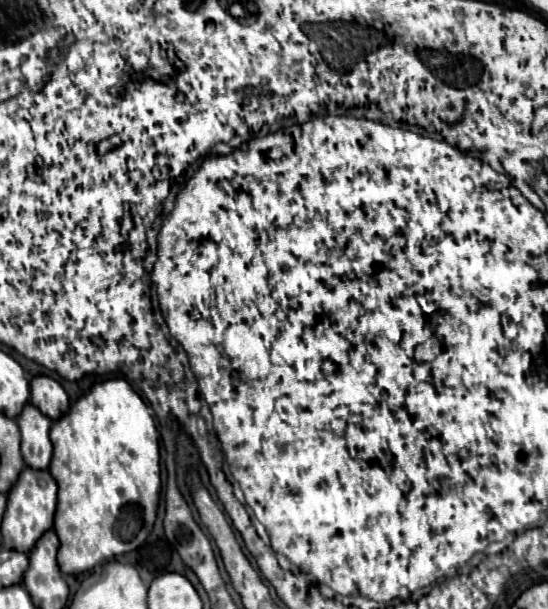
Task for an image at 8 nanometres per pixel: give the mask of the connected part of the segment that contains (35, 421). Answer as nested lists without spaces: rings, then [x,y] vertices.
[[[30,404],[26,406],[26,410],[22,410],[22,418],[18,418],[18,426],[22,432],[24,462],[36,470],[48,470],[54,452],[50,440],[52,420]]]

